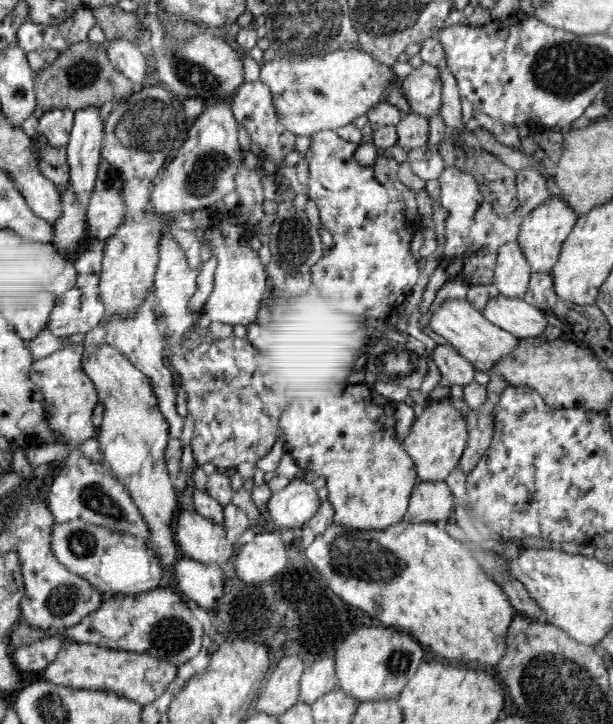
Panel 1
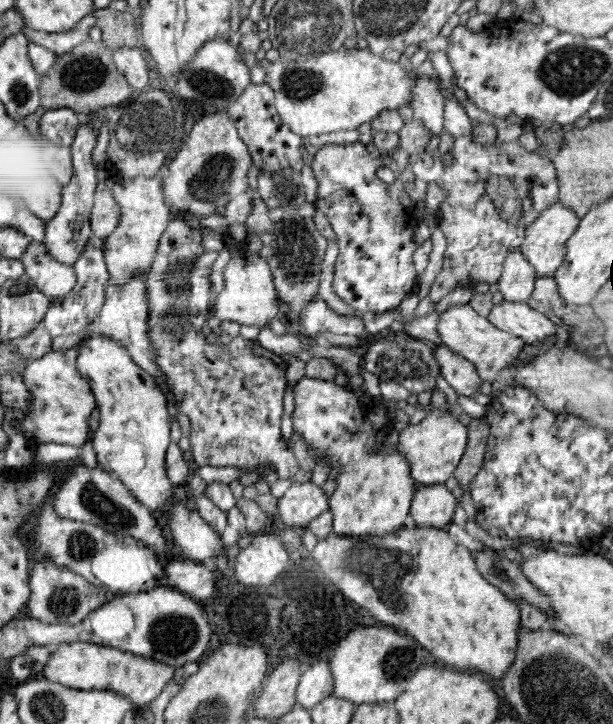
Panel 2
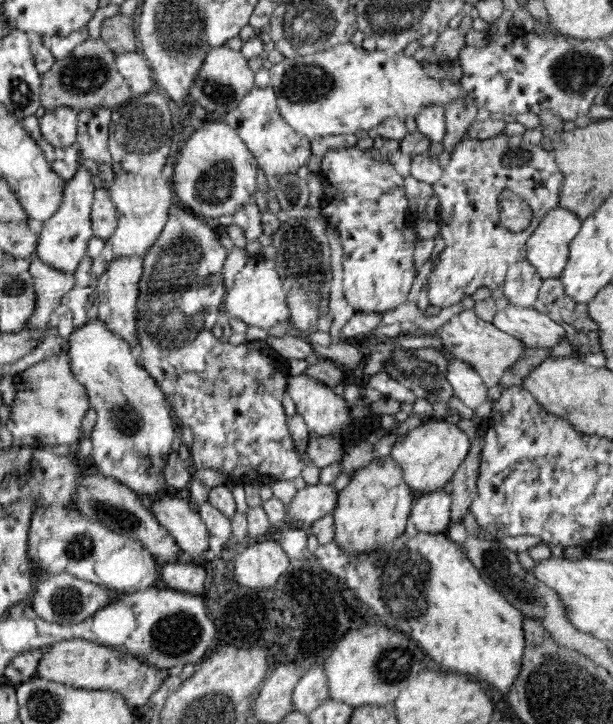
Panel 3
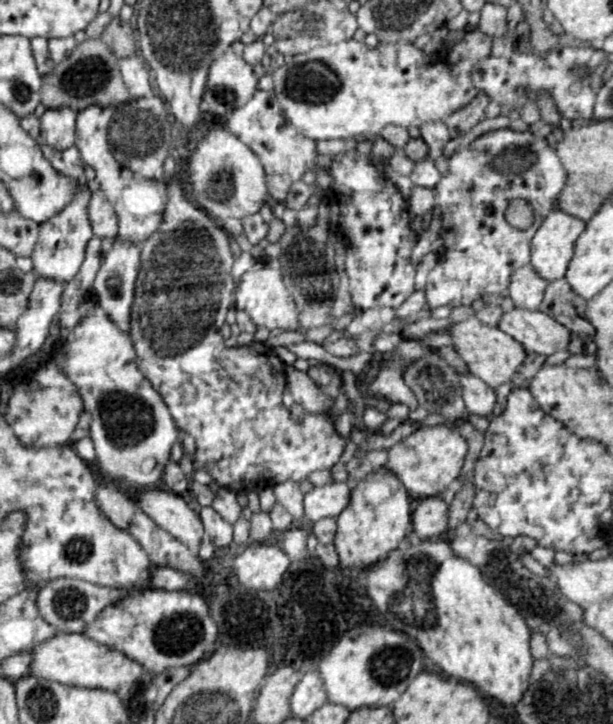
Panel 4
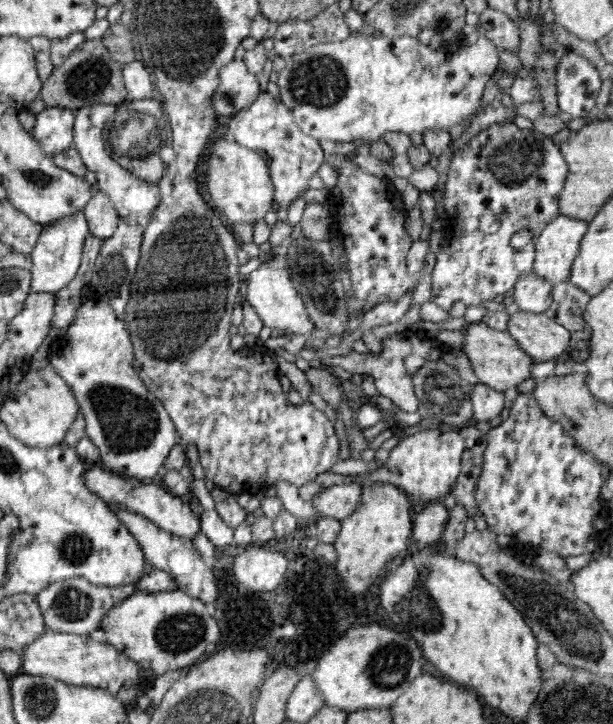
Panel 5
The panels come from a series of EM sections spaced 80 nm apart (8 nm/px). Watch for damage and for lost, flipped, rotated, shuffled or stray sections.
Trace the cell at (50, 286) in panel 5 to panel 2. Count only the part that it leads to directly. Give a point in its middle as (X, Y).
(66, 236)

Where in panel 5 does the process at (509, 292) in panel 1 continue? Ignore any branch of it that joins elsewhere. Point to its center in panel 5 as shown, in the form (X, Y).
(532, 293)

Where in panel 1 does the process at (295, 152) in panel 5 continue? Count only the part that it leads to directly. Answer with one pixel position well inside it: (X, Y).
(252, 105)

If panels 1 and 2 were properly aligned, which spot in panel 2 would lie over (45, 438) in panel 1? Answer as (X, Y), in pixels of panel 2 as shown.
(45, 438)

